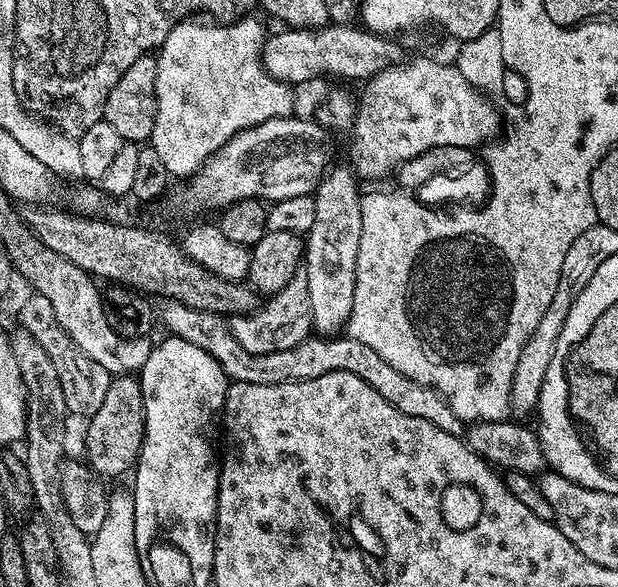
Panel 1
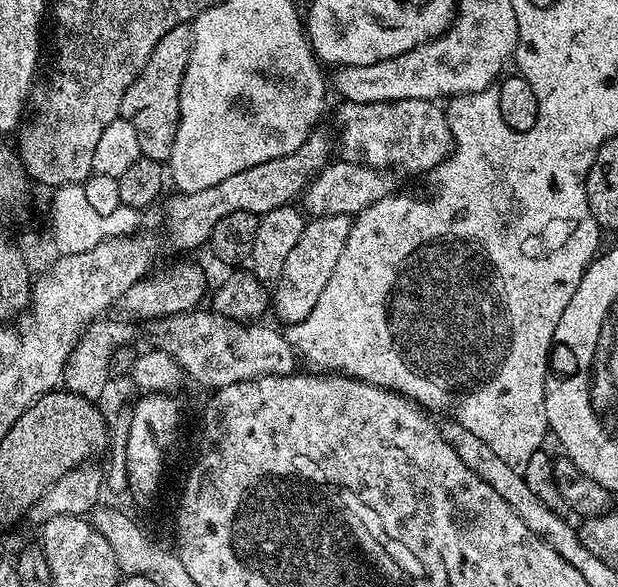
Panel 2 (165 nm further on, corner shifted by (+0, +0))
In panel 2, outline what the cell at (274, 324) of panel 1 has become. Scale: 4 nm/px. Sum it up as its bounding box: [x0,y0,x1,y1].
[270,216,353,325]

